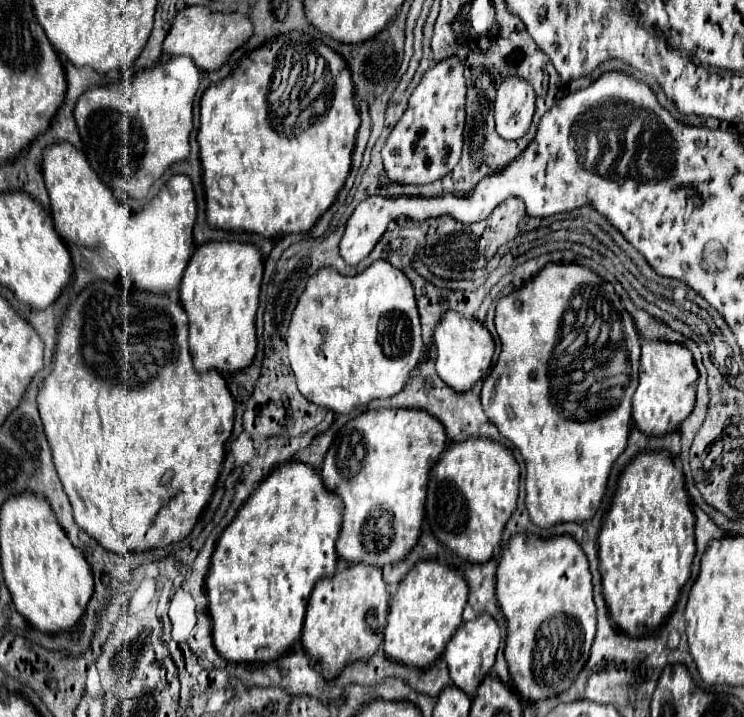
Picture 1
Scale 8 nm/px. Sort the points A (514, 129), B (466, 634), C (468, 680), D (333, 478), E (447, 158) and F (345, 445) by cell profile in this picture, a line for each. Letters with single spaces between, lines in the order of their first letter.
A
B C
D F
E

